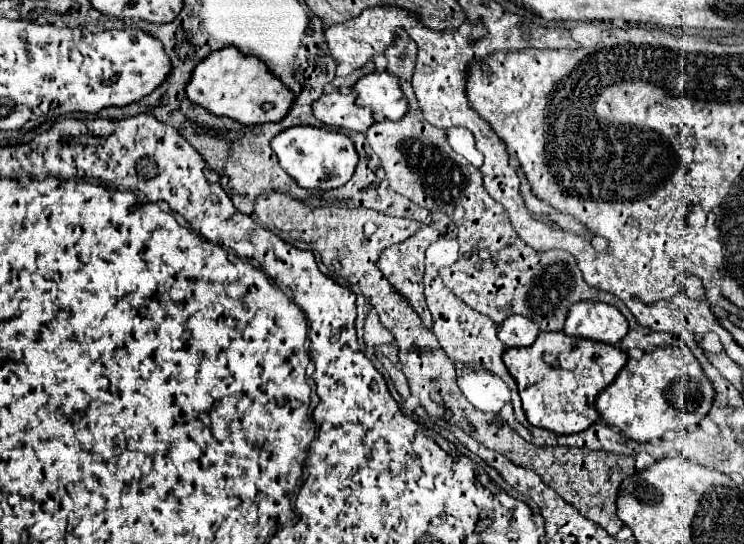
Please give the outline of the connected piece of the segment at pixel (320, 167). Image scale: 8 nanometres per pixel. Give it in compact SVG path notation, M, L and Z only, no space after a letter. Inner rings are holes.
M309 125L289 127L271 141L271 147L281 167L299 183L299 187L305 189L329 191L345 185L353 177L359 161L353 141L339 131L329 131L325 127L309 127Z

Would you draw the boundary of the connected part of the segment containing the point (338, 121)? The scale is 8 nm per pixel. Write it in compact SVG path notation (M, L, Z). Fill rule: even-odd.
M325 93L319 101L313 103L313 115L323 121L325 125L337 127L337 129L351 129L365 133L367 127L375 123L373 111L367 111L367 107L355 105L353 93Z

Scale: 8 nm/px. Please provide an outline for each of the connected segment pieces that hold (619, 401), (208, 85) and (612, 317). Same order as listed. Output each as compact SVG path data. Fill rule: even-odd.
M657 347L641 359L629 359L615 381L597 397L597 411L609 427L623 431L633 441L661 439L667 431L689 429L701 419L701 405L713 403L713 387L689 347Z
M235 47L219 49L205 57L195 67L185 91L193 103L205 107L213 115L225 115L243 125L259 125L271 121L275 123L283 119L283 115L287 115L295 99L295 95L291 95L291 89L287 89L261 59L253 55L243 55Z
M573 303L563 327L571 337L585 337L601 343L619 343L629 325L623 313L609 303Z

